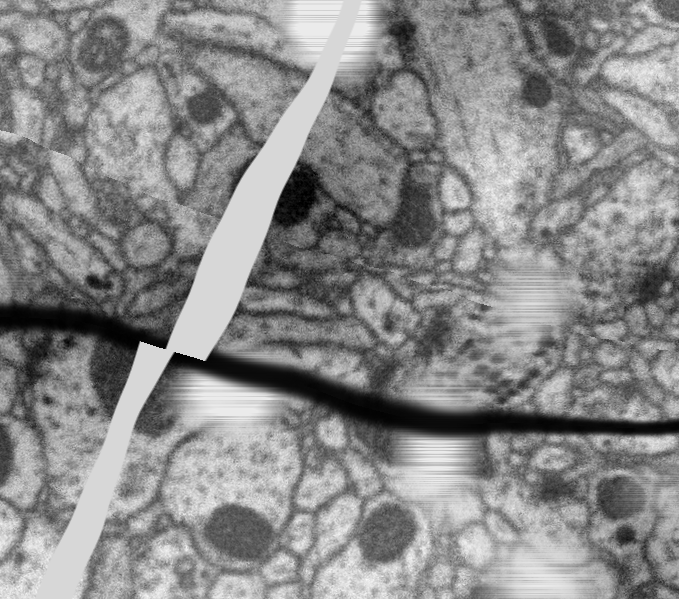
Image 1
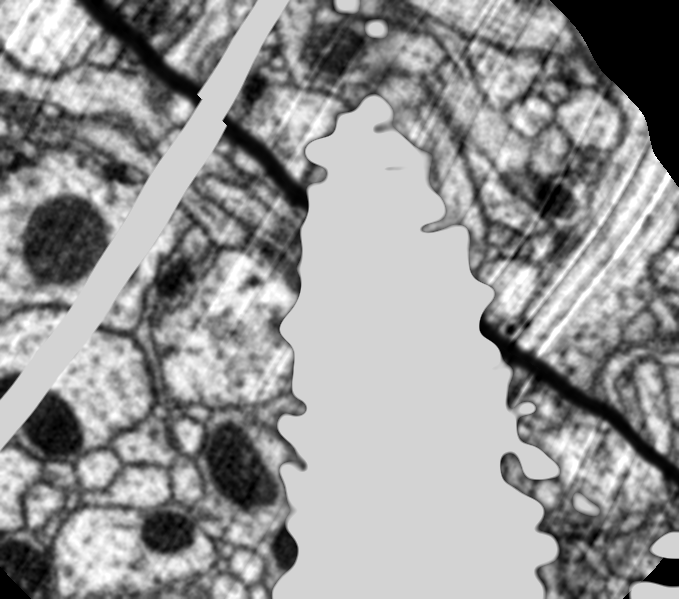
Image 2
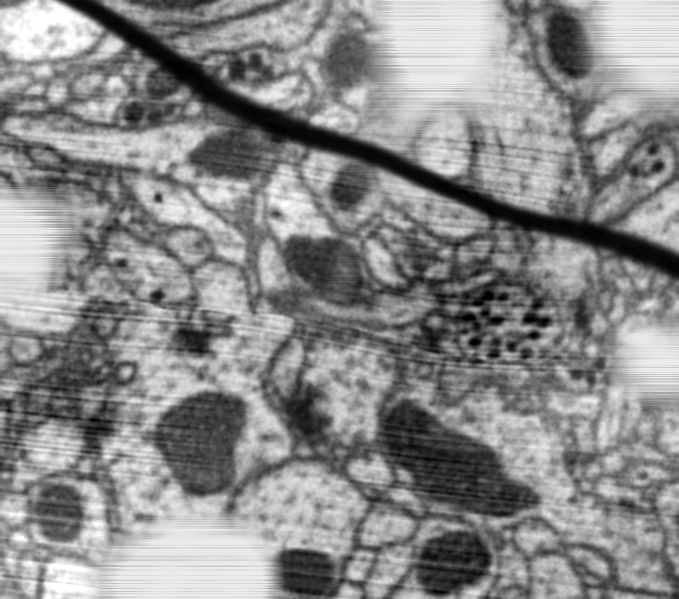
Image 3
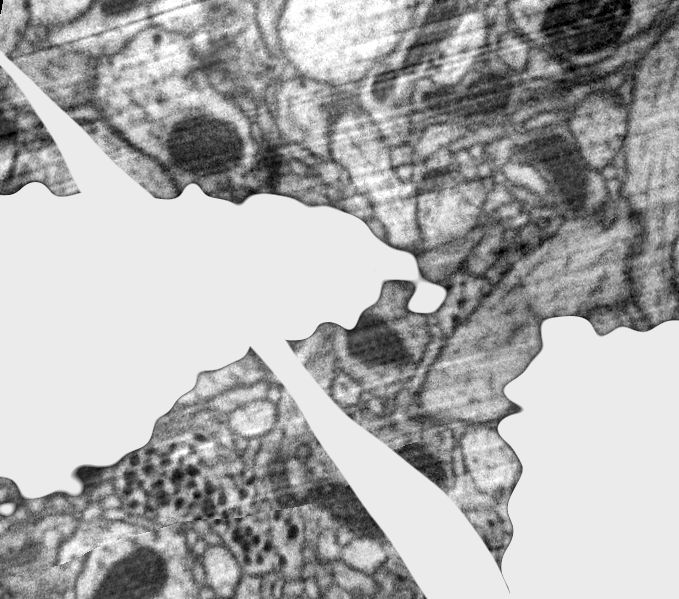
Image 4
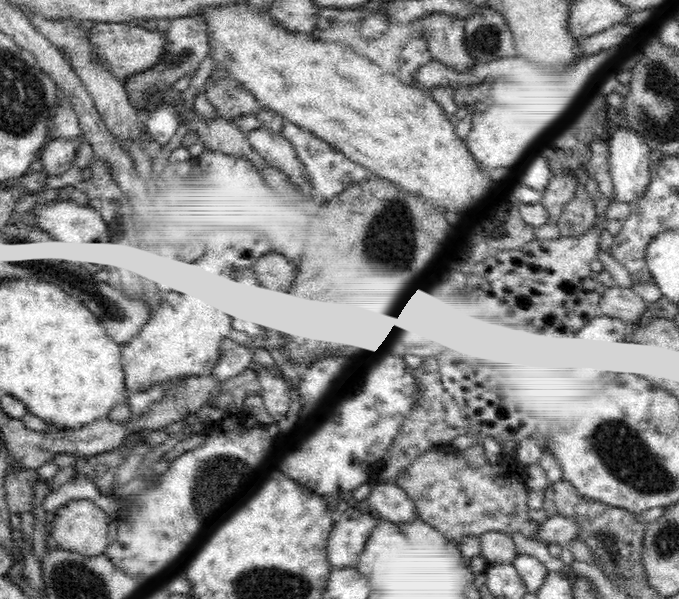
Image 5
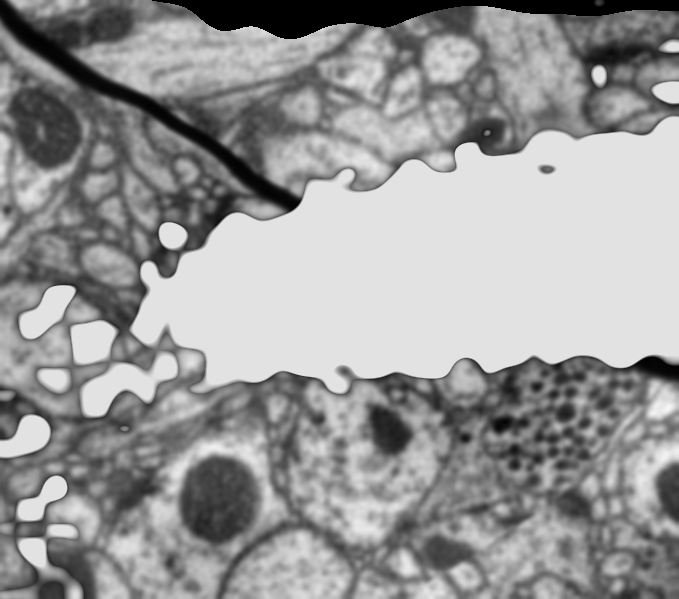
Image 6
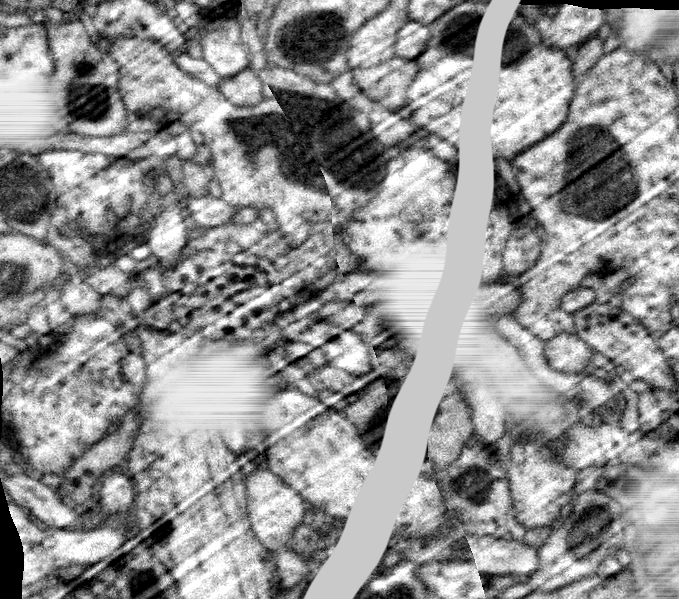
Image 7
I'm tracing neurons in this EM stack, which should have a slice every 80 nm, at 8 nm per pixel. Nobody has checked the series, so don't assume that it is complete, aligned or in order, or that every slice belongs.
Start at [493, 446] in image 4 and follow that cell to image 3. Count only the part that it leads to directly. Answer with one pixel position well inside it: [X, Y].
[444, 145]

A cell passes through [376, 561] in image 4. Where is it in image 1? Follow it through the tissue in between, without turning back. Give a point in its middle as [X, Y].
[455, 193]

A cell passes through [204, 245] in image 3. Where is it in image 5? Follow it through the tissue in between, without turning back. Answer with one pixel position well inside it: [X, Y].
[275, 273]

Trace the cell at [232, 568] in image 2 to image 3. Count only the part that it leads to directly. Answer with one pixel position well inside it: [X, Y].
[533, 538]

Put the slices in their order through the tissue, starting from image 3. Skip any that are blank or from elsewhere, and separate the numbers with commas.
3, 7, 1, 2, 6, 5, 4

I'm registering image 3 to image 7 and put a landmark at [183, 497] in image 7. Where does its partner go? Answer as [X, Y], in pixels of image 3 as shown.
[533, 158]

